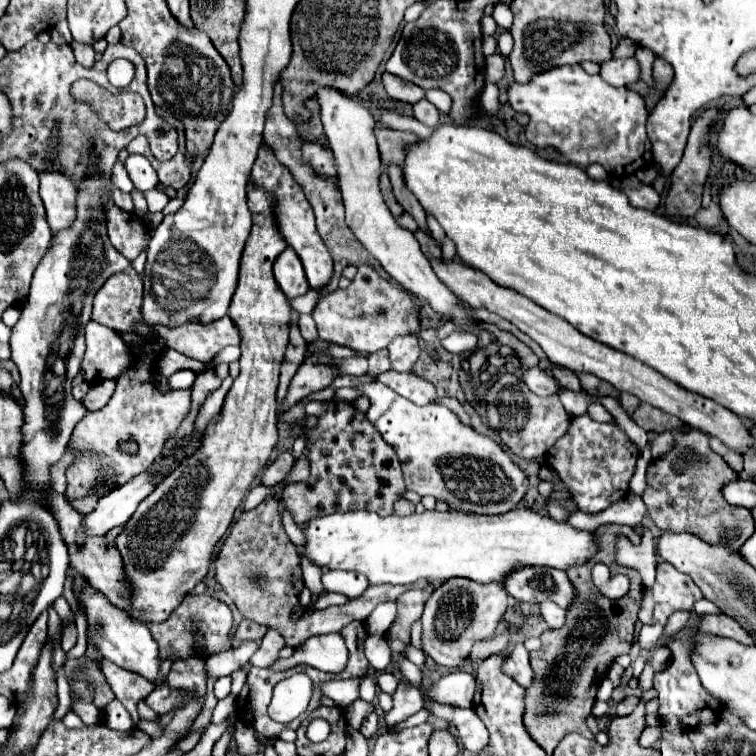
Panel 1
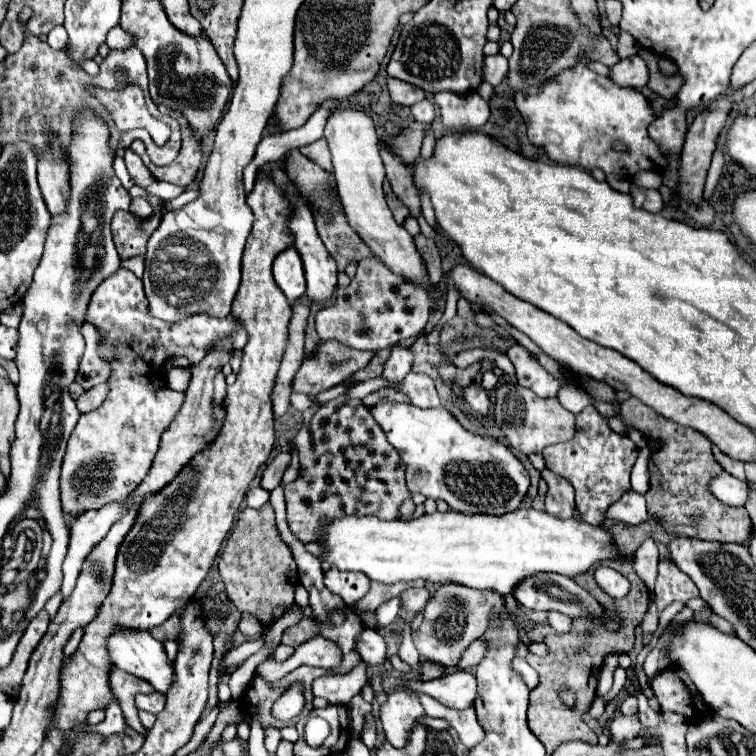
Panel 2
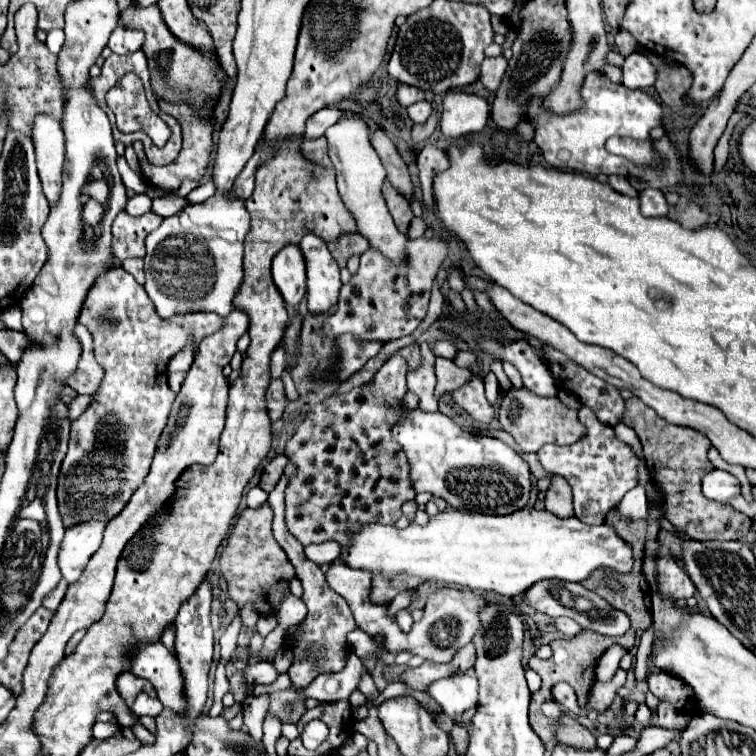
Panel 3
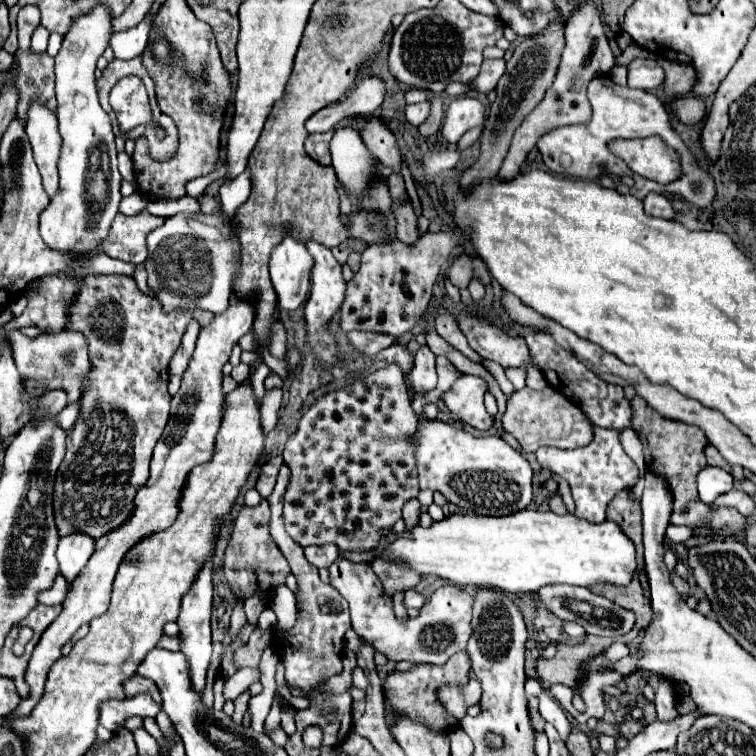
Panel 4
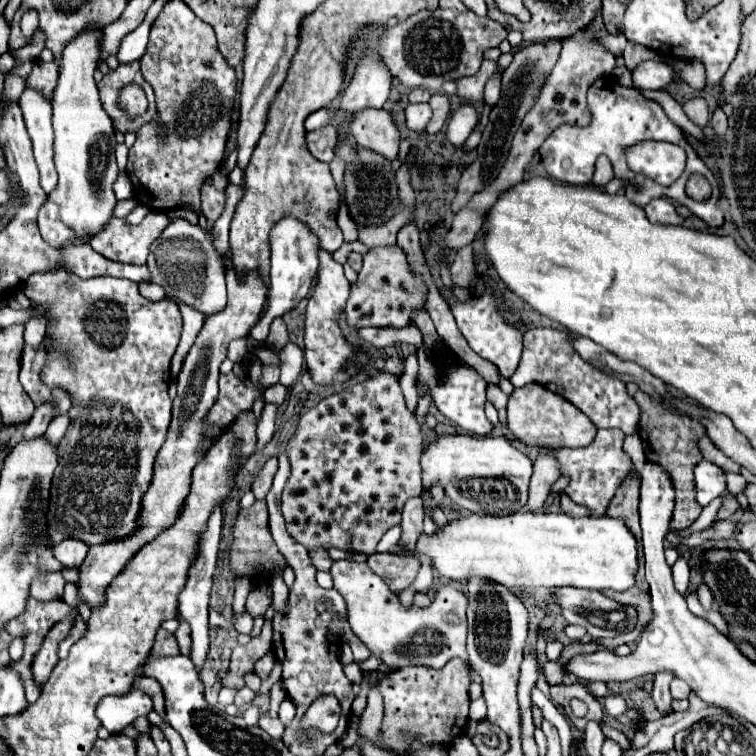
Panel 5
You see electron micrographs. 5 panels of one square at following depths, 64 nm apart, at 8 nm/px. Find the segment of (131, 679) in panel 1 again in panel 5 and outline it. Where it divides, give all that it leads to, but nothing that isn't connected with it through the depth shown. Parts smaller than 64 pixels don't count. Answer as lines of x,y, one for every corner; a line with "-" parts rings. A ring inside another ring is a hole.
144,676
144,678
140,678
140,680
136,678
136,680
134,680
134,686
140,688
140,690
144,690
144,692
152,698
154,710
164,718
164,692
162,692
162,688
160,688
160,682

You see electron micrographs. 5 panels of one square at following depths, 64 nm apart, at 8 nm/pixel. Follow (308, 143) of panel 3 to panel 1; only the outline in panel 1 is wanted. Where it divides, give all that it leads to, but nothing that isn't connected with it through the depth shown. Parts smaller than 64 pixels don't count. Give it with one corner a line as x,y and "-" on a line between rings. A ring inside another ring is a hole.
310,142
310,144
304,144
302,146
302,158
304,162
312,164
312,168
326,176
326,178
332,178
336,174
336,166
334,166
334,156
332,156
332,150
320,142

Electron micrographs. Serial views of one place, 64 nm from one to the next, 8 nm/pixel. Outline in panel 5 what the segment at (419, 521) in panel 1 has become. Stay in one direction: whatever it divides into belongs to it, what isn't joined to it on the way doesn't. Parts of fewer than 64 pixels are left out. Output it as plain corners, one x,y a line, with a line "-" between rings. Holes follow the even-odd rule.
516,512
502,518
494,516
476,516
470,514
466,518
450,522
446,528
436,530
434,536
422,534
416,544
416,554
426,554
432,560
432,566
438,574
448,580
464,582
470,576
494,580
506,588
558,588
558,586
574,586
586,590
616,590
624,592
634,586
634,576
638,570
638,542
636,536
628,530
622,520
616,518
572,518
564,512

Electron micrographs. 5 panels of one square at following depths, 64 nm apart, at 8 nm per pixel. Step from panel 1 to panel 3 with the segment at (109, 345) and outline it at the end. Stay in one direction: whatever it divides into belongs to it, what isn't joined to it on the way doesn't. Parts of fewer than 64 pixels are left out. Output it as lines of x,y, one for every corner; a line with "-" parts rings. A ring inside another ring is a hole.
78,324
78,328
74,330
74,336
82,344
82,354
80,354
80,362
76,366
76,372
72,376
68,376
68,380
64,380
64,384
70,386
76,394
92,394
98,388
104,372
98,366
98,362
94,360
90,332
82,324

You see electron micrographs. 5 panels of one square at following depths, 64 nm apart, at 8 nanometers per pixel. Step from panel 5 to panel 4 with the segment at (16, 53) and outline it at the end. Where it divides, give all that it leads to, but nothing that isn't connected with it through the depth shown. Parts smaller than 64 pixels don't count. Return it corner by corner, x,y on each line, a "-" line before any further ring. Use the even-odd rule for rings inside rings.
38,26
38,28
34,30
34,34
32,34
30,48
32,48
34,52
44,52
46,46
48,46
48,36
50,36
50,32
48,32
44,26

